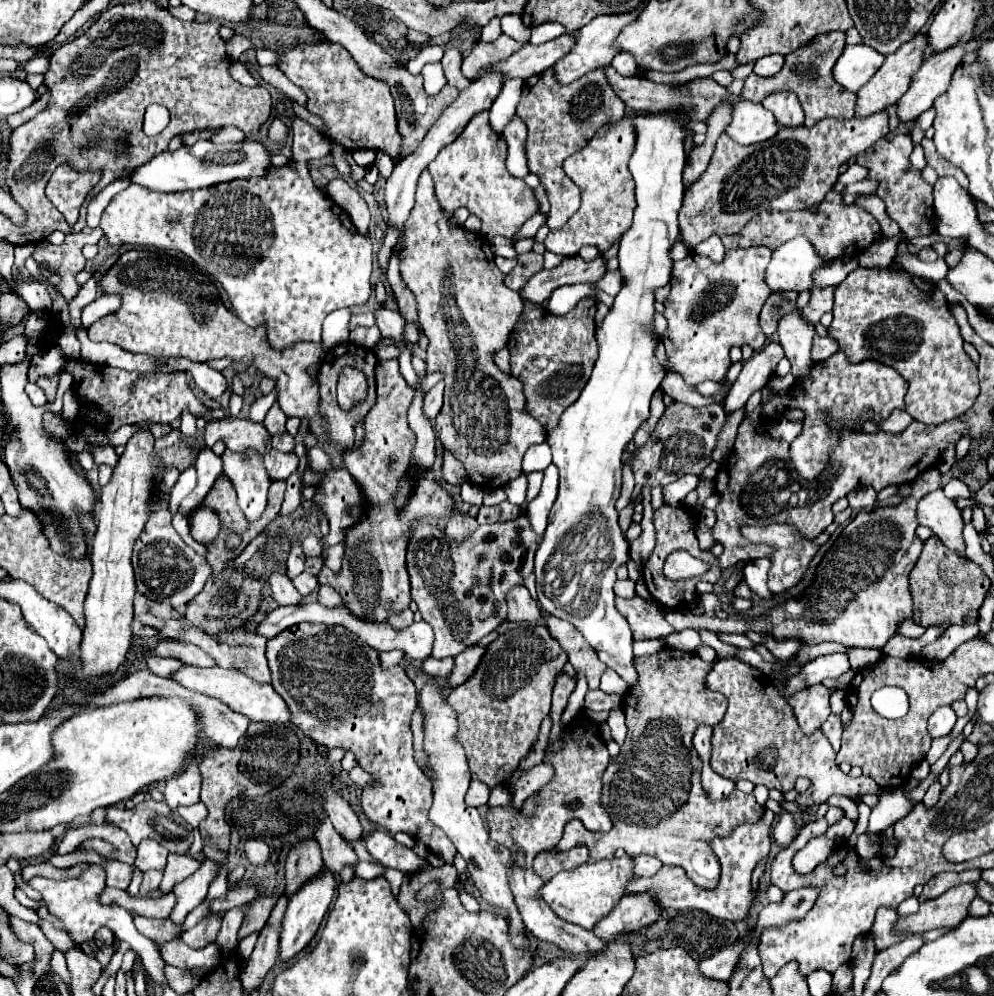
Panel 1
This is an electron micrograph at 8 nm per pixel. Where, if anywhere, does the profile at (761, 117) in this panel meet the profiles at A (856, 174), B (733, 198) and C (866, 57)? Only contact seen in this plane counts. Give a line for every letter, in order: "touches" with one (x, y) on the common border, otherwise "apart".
A: apart
B: touches (753, 143)
C: apart

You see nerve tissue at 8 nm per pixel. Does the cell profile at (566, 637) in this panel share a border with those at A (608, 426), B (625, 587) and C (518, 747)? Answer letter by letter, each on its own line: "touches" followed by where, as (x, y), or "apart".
A: touches (581, 634)
B: apart
C: touches (557, 642)

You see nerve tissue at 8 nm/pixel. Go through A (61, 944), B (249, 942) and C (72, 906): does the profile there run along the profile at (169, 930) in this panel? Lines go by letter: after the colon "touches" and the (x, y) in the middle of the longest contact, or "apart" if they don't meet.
A: apart
B: apart
C: touches (143, 934)

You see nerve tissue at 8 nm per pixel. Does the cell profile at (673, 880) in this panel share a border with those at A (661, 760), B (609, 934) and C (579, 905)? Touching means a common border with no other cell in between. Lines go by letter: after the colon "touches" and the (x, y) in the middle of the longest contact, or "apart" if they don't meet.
A: touches (715, 856)
B: touches (650, 893)
C: touches (626, 884)

